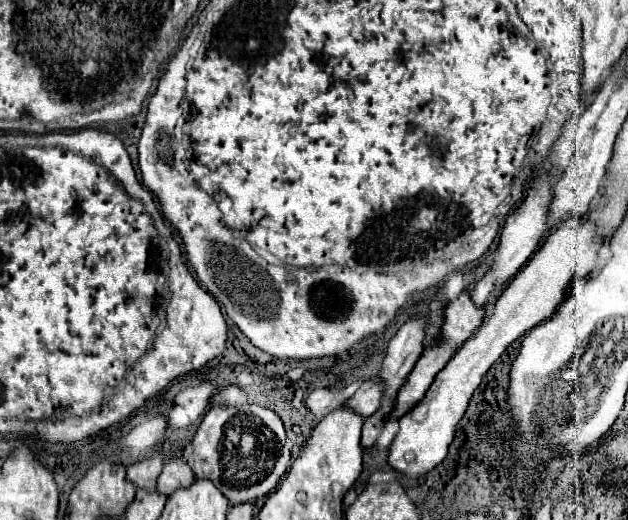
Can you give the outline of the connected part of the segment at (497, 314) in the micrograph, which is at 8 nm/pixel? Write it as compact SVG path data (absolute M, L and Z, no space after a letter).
M568 218L560 222L560 226L540 246L540 250L528 260L524 268L518 270L512 282L506 286L502 296L496 300L492 314L488 316L488 320L482 322L474 338L468 338L466 344L460 346L460 350L448 360L448 364L436 374L426 396L398 420L400 430L390 446L388 456L388 464L394 470L416 478L430 472L446 458L456 424L466 412L468 402L482 382L486 370L516 338L532 330L536 324L544 322L560 306L566 286L572 278L576 278L576 274L578 278L584 278L592 272L598 260L598 252L604 244L606 240L598 234L594 220Z

